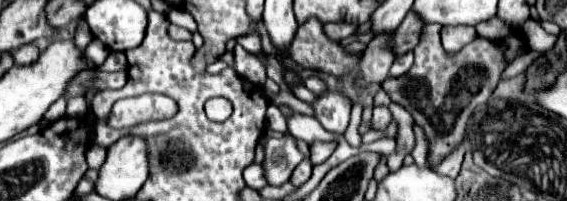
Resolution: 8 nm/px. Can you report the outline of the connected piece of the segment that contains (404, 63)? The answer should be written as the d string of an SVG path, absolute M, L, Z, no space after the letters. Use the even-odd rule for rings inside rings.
M408 52L404 56L398 56L394 60L392 68L390 68L390 76L402 76L402 74L406 74L410 70L410 66L412 66L412 52Z

